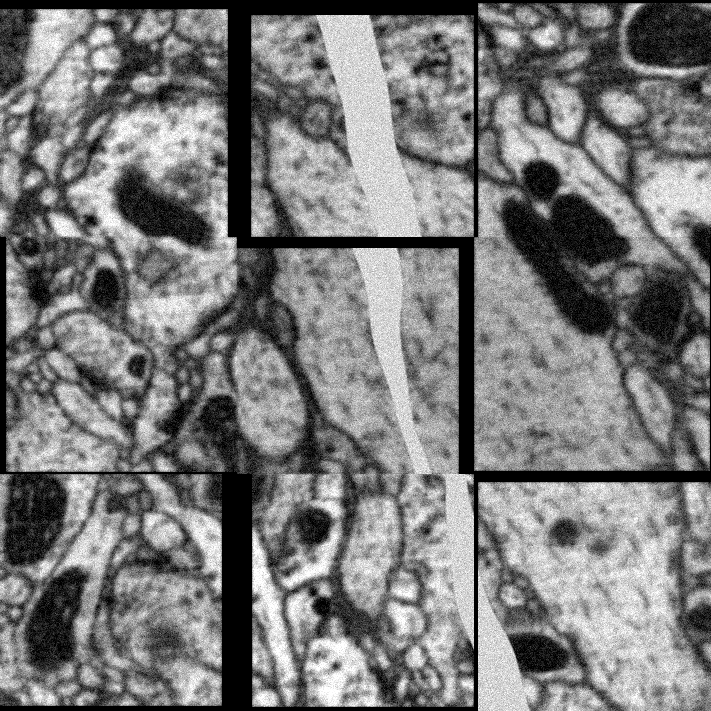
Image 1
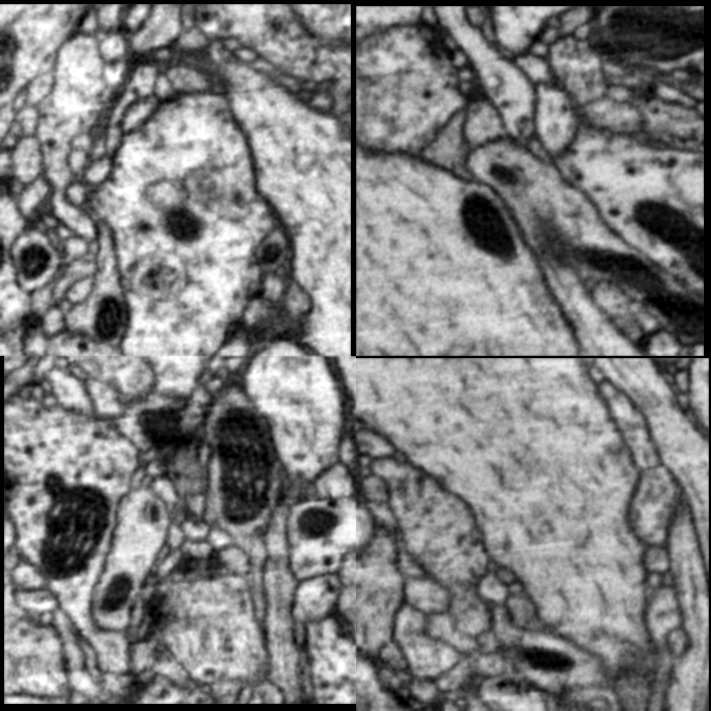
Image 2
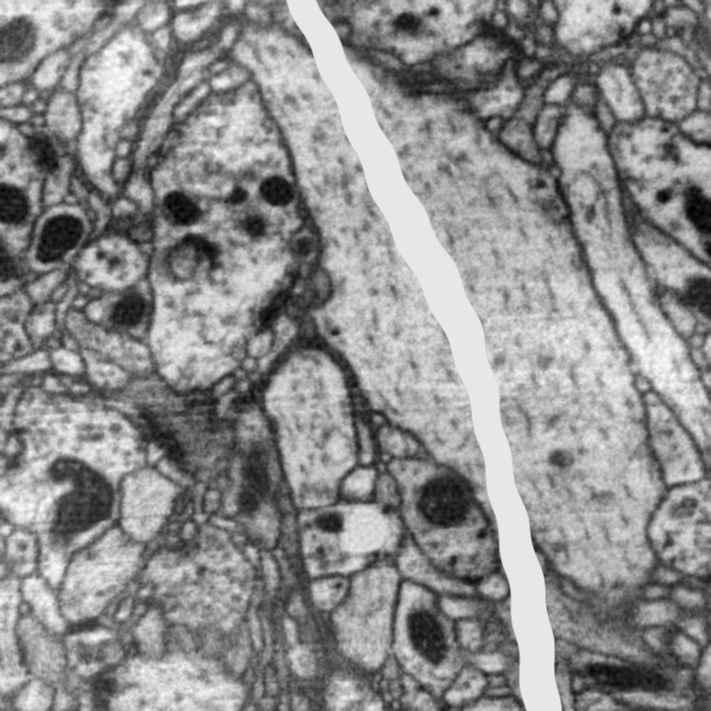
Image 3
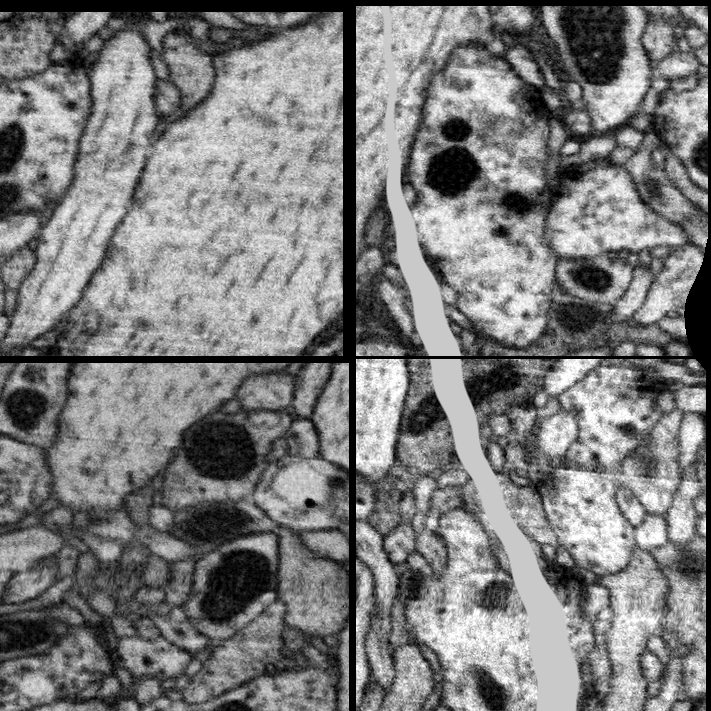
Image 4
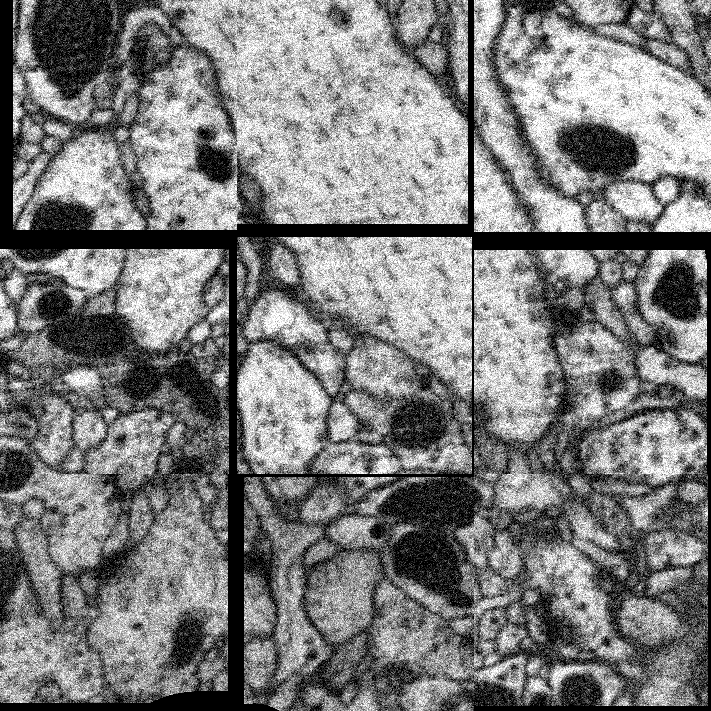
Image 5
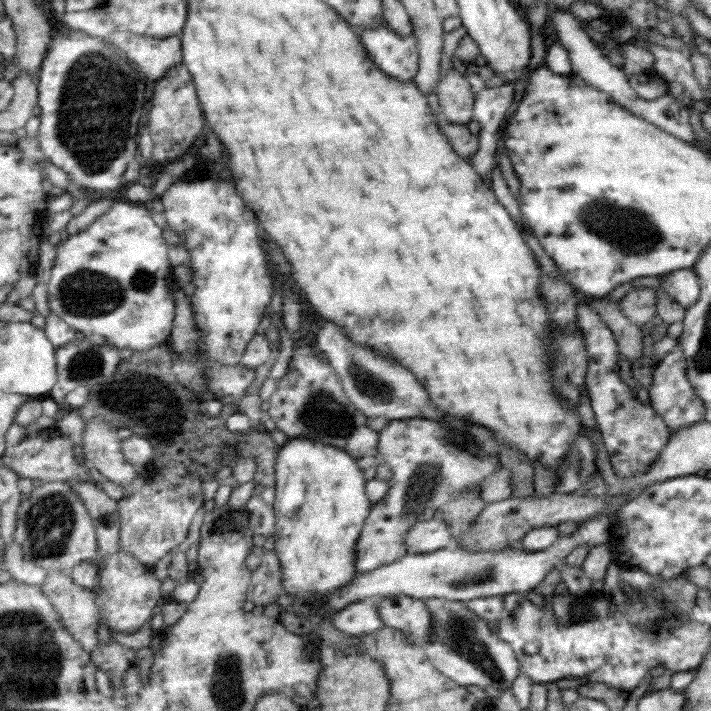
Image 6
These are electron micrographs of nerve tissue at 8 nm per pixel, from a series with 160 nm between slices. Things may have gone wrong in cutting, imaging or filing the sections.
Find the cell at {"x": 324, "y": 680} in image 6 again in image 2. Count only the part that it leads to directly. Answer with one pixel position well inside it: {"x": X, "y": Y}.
{"x": 370, "y": 590}

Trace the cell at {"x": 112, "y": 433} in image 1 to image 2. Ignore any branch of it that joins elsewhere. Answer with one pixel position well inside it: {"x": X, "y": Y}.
{"x": 73, "y": 393}

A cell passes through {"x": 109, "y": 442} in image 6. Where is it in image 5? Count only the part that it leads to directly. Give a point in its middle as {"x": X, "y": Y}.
{"x": 91, "y": 427}

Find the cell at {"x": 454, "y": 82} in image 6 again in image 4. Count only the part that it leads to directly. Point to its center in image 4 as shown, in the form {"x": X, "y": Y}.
{"x": 190, "y": 70}

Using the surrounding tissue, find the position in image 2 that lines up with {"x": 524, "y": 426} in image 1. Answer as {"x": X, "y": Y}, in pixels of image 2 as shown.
{"x": 513, "y": 435}

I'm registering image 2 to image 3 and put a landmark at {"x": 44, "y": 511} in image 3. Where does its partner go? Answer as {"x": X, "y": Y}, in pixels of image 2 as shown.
{"x": 42, "y": 524}

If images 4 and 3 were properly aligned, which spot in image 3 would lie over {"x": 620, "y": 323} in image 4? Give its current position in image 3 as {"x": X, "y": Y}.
{"x": 81, "y": 365}

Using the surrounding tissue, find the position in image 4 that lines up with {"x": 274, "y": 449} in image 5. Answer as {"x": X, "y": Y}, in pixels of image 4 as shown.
{"x": 370, "y": 458}

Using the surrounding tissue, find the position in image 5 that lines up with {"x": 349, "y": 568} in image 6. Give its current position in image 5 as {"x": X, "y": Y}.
{"x": 322, "y": 496}

